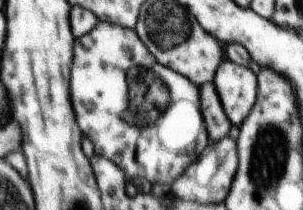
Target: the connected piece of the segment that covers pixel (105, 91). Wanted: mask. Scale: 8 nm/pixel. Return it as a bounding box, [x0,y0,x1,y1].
[71,21,210,185]

